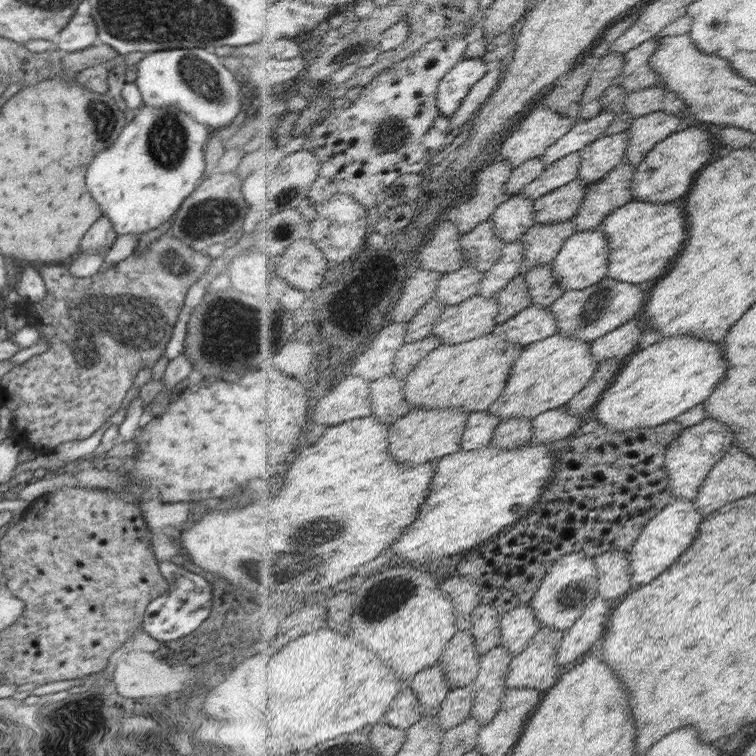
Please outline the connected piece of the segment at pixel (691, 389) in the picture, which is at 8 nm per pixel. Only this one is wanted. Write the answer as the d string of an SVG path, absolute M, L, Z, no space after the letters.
M693 334L669 336L647 349L637 350L617 376L616 382L602 395L591 413L612 430L656 428L686 414L702 404L726 374L722 348Z

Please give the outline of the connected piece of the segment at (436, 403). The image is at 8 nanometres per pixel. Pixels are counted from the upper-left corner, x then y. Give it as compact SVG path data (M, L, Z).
M495 332L462 344L442 344L409 374L407 400L413 408L425 406L434 410L463 406L472 413L489 410L505 393L512 369L525 348L523 344L510 342Z

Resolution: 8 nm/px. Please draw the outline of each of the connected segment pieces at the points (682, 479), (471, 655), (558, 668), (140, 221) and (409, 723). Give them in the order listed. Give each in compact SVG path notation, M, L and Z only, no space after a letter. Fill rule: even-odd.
M705 417L702 424L688 427L678 440L667 450L667 469L670 471L671 485L677 498L697 502L704 479L712 467L724 458L731 447L733 434L729 426L715 418Z
M473 629L458 631L441 661L452 689L472 686L478 678L484 655L477 649Z
M542 627L529 647L516 656L507 676L507 688L536 688L547 694L565 671L559 663L559 650L569 630Z
M141 105L135 112L134 120L126 123L116 142L94 156L86 172L86 184L94 200L100 204L102 212L108 218L112 218L117 236L140 234L140 238L144 232L157 229L172 219L173 214L181 208L184 199L187 199L203 181L206 166L205 148L212 132L188 114L180 112L178 108L150 108Z
M411 684L407 685L388 709L385 720L392 726L399 726L404 730L411 729L425 716L425 708L421 702L420 694L415 691Z

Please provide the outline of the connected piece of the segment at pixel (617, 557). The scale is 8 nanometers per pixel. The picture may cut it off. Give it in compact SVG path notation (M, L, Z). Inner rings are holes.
M609 551L597 558L600 591L613 606L615 611L620 605L620 598L636 590L632 573L632 554L625 551Z

